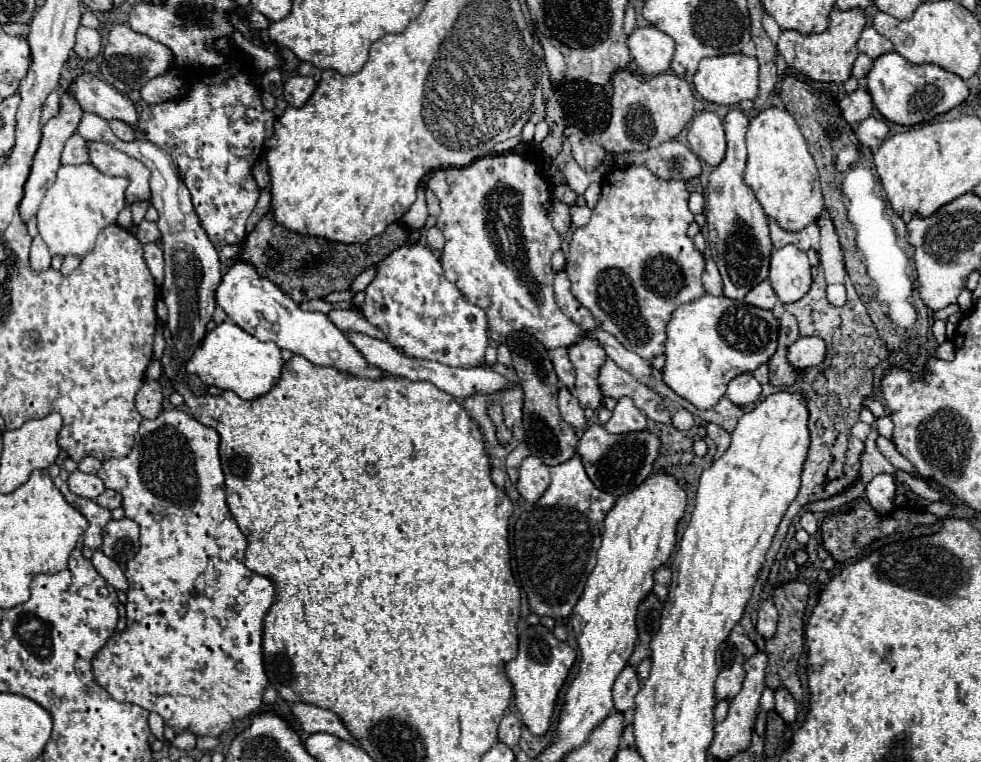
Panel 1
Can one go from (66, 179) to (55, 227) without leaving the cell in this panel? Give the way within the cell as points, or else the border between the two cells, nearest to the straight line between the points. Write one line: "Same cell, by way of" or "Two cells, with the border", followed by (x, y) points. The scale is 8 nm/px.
Same cell, by way of (60, 203)

